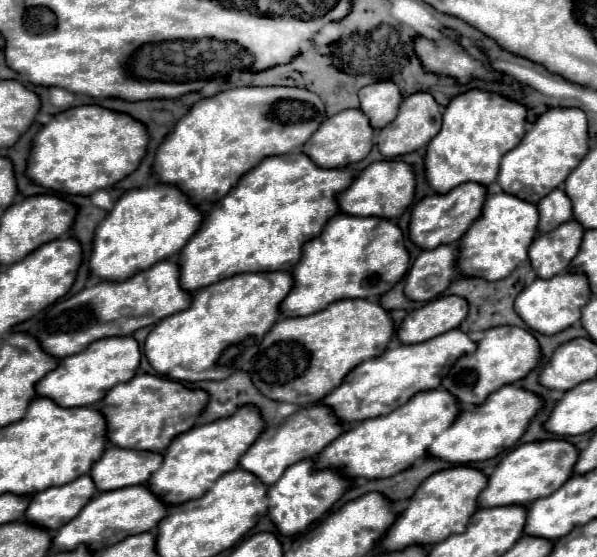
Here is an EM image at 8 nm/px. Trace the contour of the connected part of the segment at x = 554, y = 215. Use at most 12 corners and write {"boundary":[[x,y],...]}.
{"boundary":[[563,189],[537,203],[539,233],[553,231],[573,219]]}

